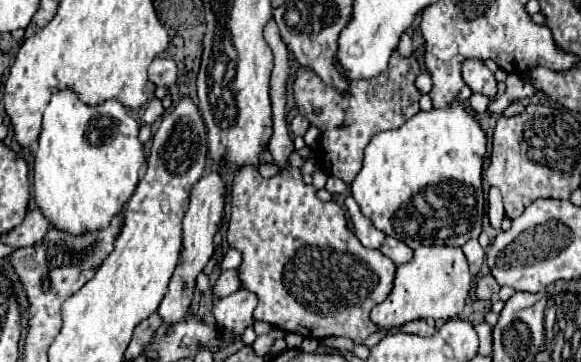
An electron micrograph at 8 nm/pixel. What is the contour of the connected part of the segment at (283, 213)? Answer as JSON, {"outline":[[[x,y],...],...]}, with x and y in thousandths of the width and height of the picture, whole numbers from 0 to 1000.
{"outline":[[[465,50],[454,72],[454,110],[468,133],[472,149],[472,193],[465,215],[465,276],[468,276],[468,337],[472,370],[461,392],[461,414],[472,431],[472,448],[485,464],[478,486],[451,492],[441,464],[417,459],[399,497],[396,519],[396,564],[399,591],[392,608],[392,680],[406,685],[417,702],[417,729],[406,740],[410,768],[417,779],[417,801],[427,801],[444,818],[444,845],[437,856],[441,890],[461,890],[489,917],[509,917],[523,934],[565,934],[565,928],[596,928],[613,950],[623,950],[637,923],[651,906],[637,890],[637,856],[654,840],[675,801],[675,773],[682,751],[682,729],[664,713],[654,691],[633,691],[620,674],[620,663],[599,630],[592,580],[578,558],[554,558],[544,541],[544,525],[520,503],[513,464],[489,464],[496,425],[506,414],[503,381],[496,365],[496,343],[489,331],[489,238],[496,215],[496,144],[492,122],[482,105],[482,83]]]}

